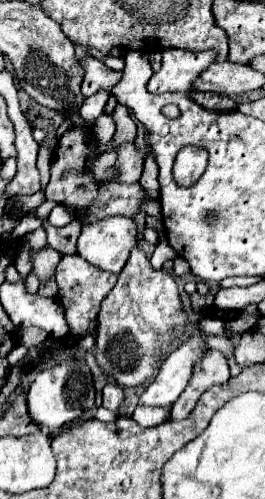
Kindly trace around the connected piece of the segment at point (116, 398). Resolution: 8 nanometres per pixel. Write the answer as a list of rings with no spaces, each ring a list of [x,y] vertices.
[[[106,384],[104,386],[104,394],[102,394],[102,406],[112,410],[112,412],[118,412],[124,404],[124,392],[122,388],[118,388],[118,384]]]

